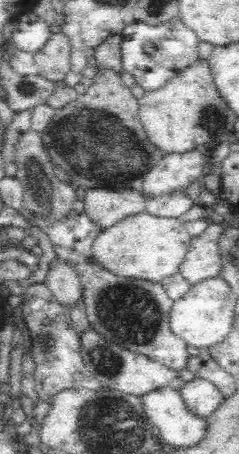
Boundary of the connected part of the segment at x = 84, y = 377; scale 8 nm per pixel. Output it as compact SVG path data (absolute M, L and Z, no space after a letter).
M43 284L26 286L18 311L24 318L26 328L32 339L32 355L36 363L34 370L35 391L39 400L51 404L55 395L68 389L83 388L88 391L100 391L102 386L84 364L81 355L81 340L77 331L71 326L70 311L63 308Z

